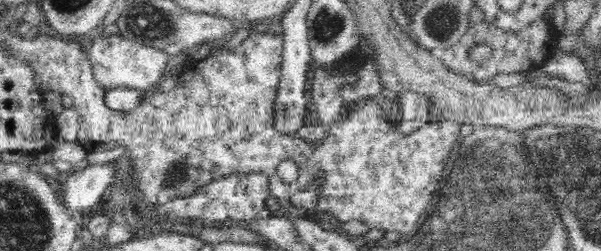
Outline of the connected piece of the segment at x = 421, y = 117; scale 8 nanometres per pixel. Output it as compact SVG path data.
M407 91L401 94L400 111L402 120L397 129L402 133L417 130L422 124L429 122L431 116L431 97L419 91Z

